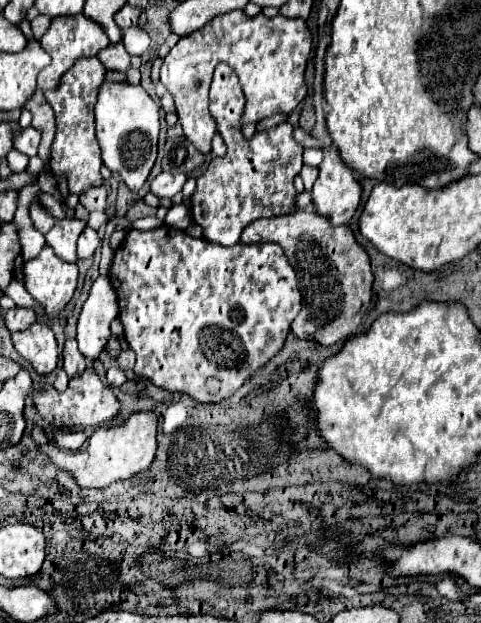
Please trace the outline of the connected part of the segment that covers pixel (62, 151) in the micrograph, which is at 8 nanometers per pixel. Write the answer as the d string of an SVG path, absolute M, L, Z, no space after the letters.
M99 57L91 59L79 59L63 77L57 89L47 91L47 103L53 107L57 117L57 133L51 145L51 161L49 171L57 179L65 179L69 185L69 191L75 195L85 193L91 187L103 185L101 177L101 151L95 137L95 117L93 117L93 105L99 85L105 79L105 67L99 61Z

